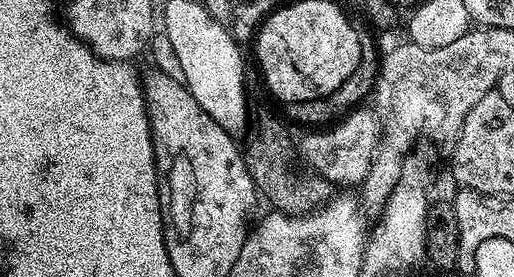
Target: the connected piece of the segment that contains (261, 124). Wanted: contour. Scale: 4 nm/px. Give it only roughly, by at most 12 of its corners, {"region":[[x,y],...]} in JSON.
{"region":[[271,113],[254,118],[243,158],[258,196],[300,217],[326,205],[333,185],[291,177],[297,145]]}

